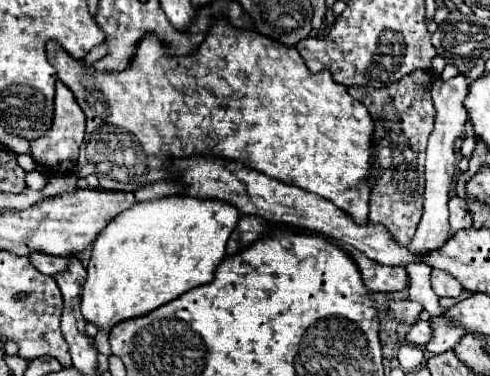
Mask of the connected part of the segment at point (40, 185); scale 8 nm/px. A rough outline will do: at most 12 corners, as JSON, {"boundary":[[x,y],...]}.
{"boundary":[[40,171],[28,173],[30,189],[44,189],[48,179]]}

